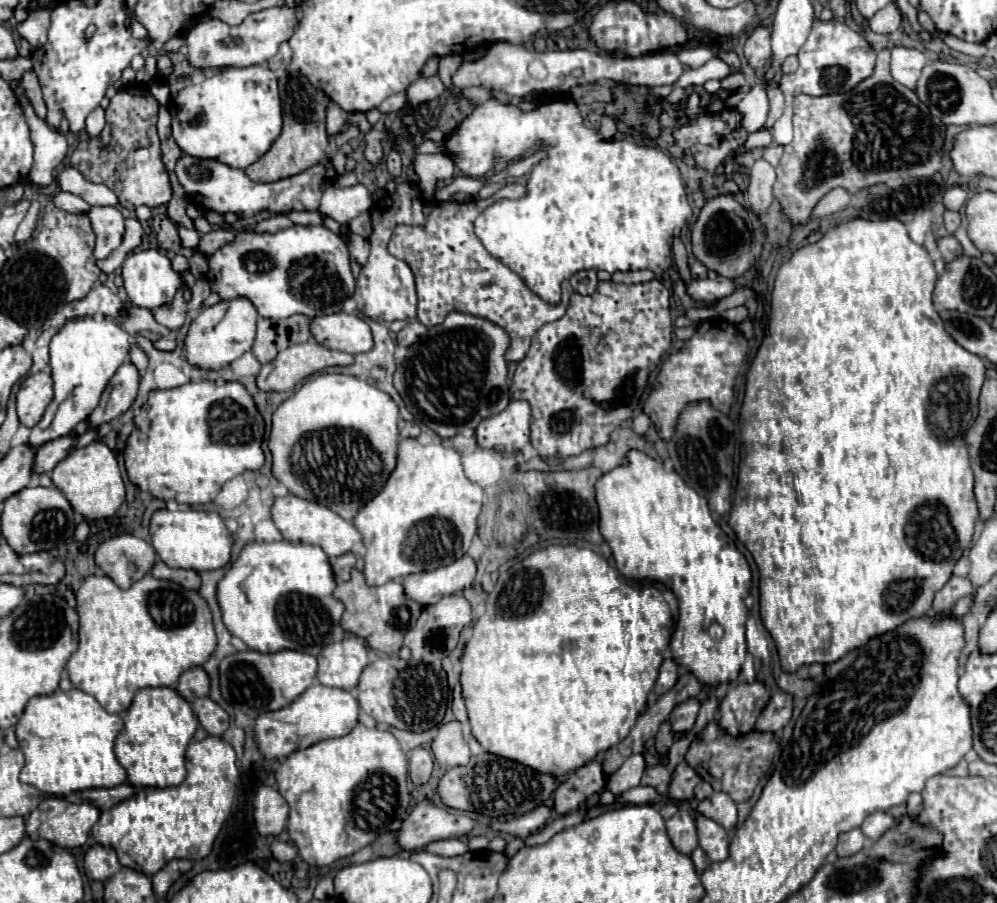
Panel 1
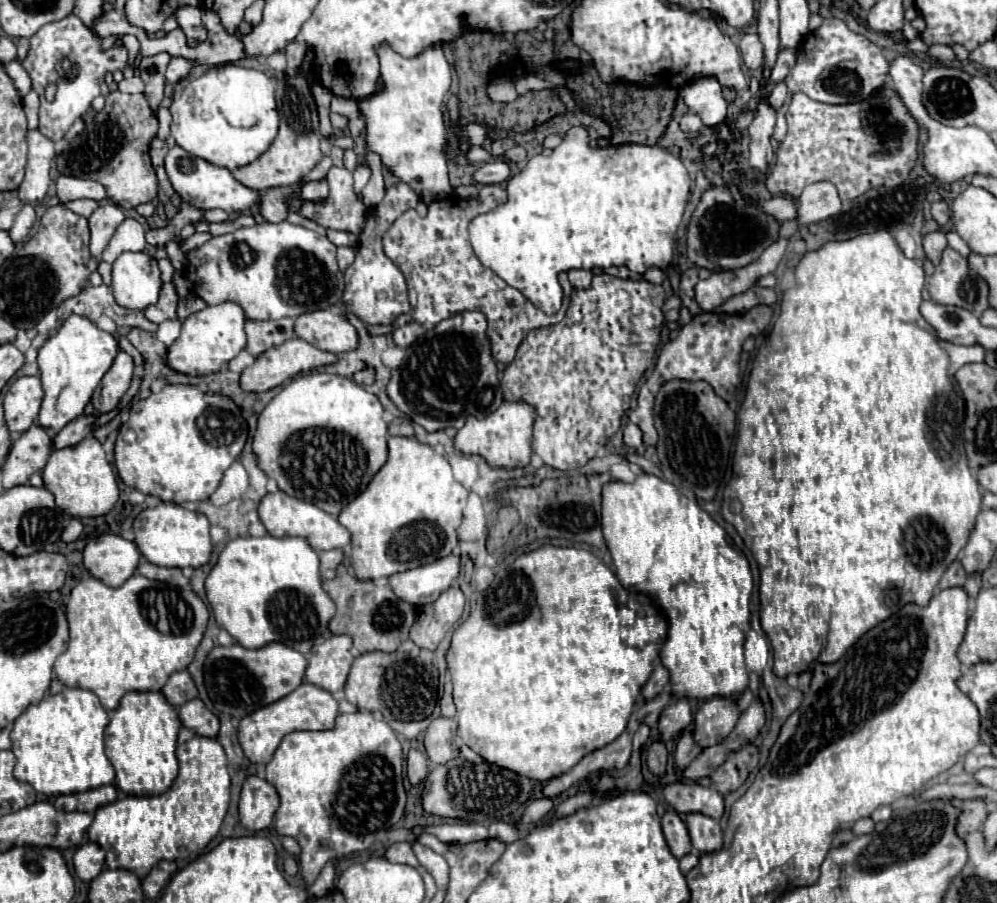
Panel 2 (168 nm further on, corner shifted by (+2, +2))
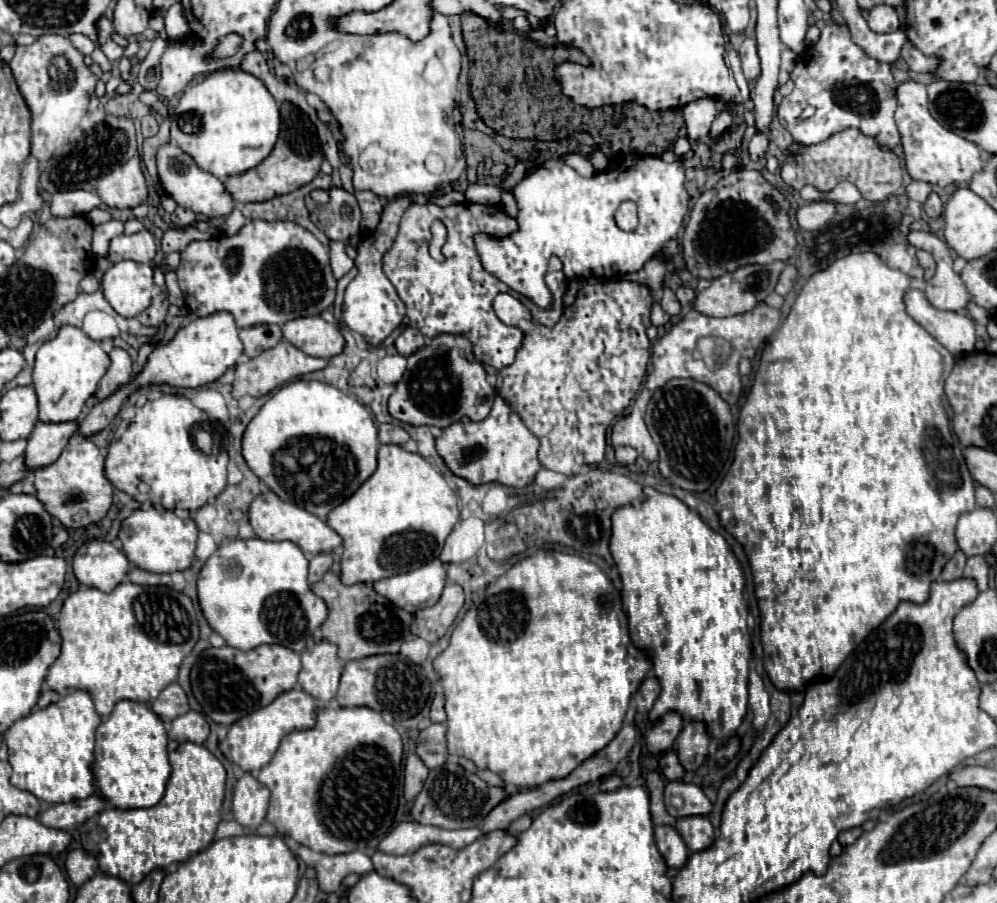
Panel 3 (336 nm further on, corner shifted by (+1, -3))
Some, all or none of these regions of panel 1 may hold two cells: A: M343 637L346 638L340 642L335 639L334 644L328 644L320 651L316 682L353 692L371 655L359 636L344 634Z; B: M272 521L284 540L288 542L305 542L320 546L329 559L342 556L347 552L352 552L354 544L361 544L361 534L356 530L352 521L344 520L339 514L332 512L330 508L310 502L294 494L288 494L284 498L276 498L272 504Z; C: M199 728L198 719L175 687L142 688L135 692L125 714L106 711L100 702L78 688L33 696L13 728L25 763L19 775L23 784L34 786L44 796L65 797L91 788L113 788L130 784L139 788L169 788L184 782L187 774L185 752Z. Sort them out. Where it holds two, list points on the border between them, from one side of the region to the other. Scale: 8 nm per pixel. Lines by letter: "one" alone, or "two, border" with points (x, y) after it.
A: one
B: one
C: two, border (122, 715), (123, 726), (113, 742), (113, 753), (125, 771), (127, 782)

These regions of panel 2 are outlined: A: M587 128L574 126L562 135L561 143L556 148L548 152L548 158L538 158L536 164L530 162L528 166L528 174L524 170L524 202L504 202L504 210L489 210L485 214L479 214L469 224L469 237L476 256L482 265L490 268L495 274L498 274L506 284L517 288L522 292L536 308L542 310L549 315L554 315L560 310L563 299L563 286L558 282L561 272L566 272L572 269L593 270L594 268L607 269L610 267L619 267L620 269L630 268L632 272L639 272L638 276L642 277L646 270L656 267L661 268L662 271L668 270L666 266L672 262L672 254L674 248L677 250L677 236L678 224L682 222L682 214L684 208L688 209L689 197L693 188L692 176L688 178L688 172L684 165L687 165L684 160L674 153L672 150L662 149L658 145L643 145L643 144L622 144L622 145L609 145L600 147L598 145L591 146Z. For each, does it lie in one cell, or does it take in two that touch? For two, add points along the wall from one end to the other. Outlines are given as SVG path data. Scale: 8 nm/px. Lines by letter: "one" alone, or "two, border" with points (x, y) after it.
A: one

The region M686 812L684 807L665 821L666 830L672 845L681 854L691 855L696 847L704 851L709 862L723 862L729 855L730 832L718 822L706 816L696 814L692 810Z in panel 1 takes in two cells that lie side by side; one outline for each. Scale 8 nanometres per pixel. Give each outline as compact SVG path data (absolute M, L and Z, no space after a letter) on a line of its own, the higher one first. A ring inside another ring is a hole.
M684 807L679 809L674 816L665 821L666 830L672 845L681 854L691 855L693 850L699 846L695 816L691 810L686 812Z
M696 814L695 824L700 848L704 851L709 862L723 862L729 855L730 832L718 822L706 816Z

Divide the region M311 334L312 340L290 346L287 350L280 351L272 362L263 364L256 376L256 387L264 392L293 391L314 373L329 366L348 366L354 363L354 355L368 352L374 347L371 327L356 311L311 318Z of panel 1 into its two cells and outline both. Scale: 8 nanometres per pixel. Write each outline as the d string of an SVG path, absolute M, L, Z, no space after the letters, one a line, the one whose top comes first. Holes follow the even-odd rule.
M356 311L311 318L311 334L320 345L348 354L365 353L374 347L371 327Z
M308 340L308 342L290 346L287 350L282 350L276 358L268 364L261 366L260 372L256 376L256 387L264 392L284 392L293 391L298 388L301 383L314 373L318 373L329 366L348 366L354 363L354 355L347 352L339 352L338 350L330 350L330 348L322 346L319 342Z

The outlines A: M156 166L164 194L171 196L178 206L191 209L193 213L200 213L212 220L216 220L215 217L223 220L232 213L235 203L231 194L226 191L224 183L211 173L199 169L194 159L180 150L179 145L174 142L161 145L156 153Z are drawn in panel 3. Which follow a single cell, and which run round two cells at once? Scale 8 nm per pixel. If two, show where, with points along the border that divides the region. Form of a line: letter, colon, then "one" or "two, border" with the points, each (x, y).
A: one

